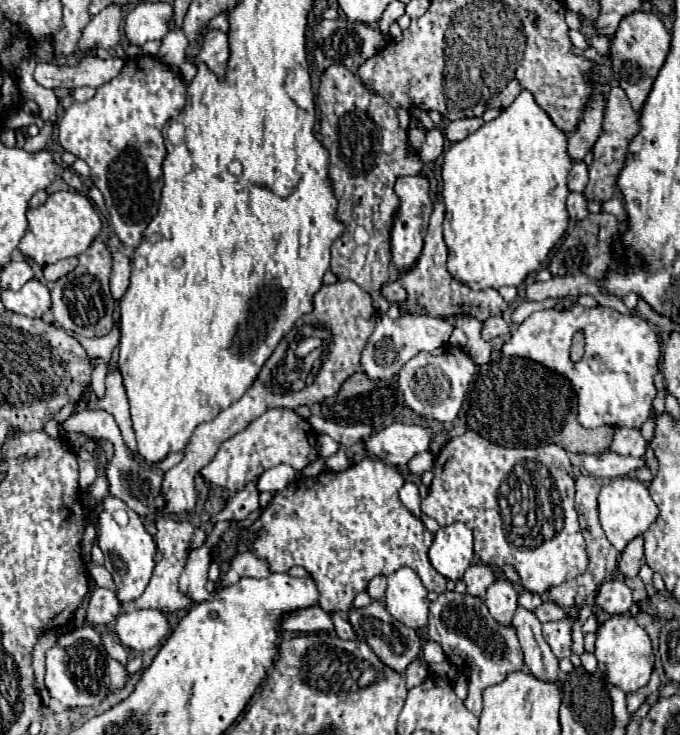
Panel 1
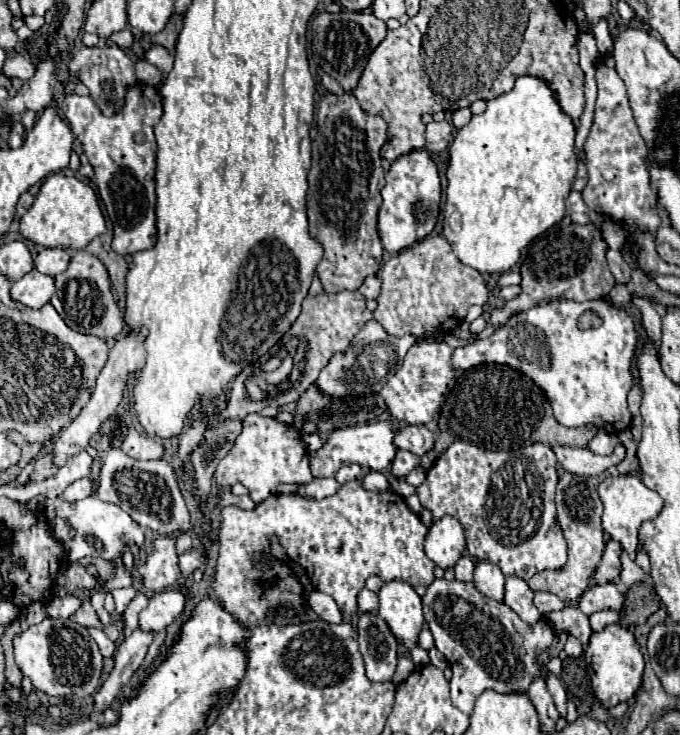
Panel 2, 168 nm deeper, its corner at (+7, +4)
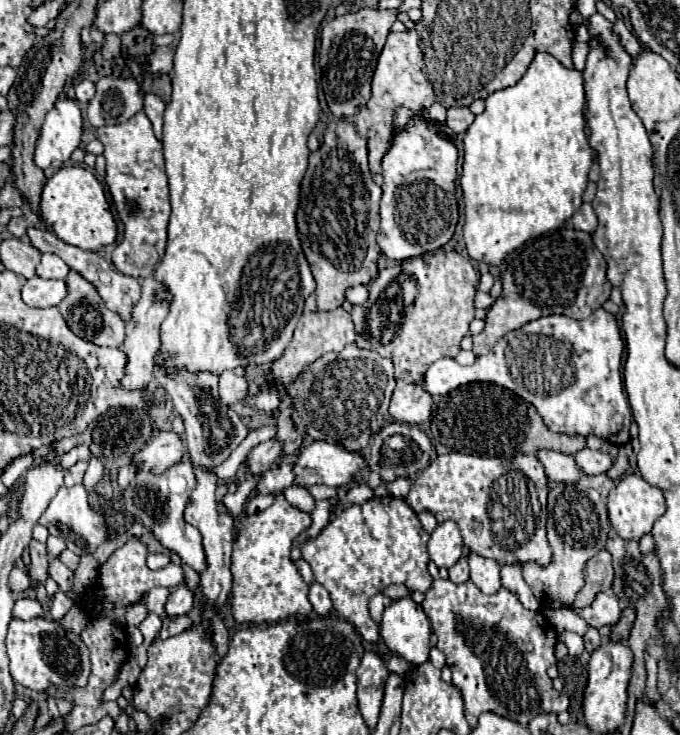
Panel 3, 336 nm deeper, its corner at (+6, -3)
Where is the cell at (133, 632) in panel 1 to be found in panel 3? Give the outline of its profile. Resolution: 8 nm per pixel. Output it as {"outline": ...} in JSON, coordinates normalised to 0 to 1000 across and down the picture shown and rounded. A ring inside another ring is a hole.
{"outline":[[[266,793],[263,799],[257,799],[251,804],[251,810],[249,810],[246,820],[243,820],[243,837],[246,839],[275,837],[281,831],[281,826],[284,826],[284,818],[287,818],[284,804],[272,793]]]}

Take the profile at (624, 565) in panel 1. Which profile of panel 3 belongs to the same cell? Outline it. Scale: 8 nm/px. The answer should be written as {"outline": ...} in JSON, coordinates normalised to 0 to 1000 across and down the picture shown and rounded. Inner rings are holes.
{"outline":[[[887,747],[863,766],[863,771],[860,771],[860,799],[849,807],[843,826],[869,823],[878,807],[899,801],[899,793],[901,793],[899,752],[893,747]]]}

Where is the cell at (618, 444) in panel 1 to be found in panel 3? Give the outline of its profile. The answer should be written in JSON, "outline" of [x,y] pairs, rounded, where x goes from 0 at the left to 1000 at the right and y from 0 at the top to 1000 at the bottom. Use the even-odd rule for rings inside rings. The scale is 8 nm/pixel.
{"outline":[[[866,608],[854,611],[846,619],[849,633],[863,644],[863,646],[881,646],[881,644],[893,644],[893,638],[901,633],[901,624],[887,616],[887,614],[872,614]]]}

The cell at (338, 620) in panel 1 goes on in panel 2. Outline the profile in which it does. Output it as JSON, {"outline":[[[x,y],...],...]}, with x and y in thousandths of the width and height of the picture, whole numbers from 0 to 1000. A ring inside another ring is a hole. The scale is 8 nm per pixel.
{"outline":[[[459,803],[453,811],[453,824],[479,846],[485,849],[500,849],[503,846],[503,835],[491,819],[488,811],[471,805],[471,803]]]}

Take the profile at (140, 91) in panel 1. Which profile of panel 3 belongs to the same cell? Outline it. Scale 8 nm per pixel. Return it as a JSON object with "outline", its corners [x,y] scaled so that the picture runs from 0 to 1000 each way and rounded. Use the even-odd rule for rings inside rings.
{"outline":[[[210,151],[196,156],[187,167],[163,170],[163,173],[137,173],[140,186],[151,195],[151,214],[157,219],[154,227],[154,249],[160,254],[166,279],[178,303],[184,306],[181,328],[166,341],[166,361],[193,377],[216,377],[225,371],[228,358],[243,344],[246,331],[246,301],[249,301],[249,254],[240,222],[240,195],[228,186],[222,165]],[[219,333],[231,344],[228,358],[204,361],[193,352],[193,341],[199,336]]]}

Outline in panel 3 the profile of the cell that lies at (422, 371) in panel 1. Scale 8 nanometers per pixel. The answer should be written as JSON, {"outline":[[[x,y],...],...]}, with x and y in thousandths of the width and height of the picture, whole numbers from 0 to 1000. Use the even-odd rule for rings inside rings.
{"outline":[[[622,513],[610,521],[593,521],[584,518],[584,527],[578,532],[575,548],[572,548],[572,565],[599,578],[619,578],[634,567],[637,556],[637,540],[622,532]]]}

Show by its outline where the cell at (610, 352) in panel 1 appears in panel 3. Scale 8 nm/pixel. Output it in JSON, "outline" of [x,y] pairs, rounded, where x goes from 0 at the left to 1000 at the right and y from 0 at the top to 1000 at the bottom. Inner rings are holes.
{"outline":[[[875,420],[863,434],[854,434],[854,437],[840,434],[834,429],[804,429],[804,431],[778,437],[775,442],[769,442],[757,450],[749,450],[737,464],[731,464],[731,469],[716,483],[701,486],[701,491],[696,497],[684,499],[684,497],[675,497],[669,488],[660,488],[660,486],[640,491],[625,507],[622,527],[634,537],[649,537],[649,535],[666,532],[675,524],[693,521],[693,518],[731,521],[743,529],[751,529],[754,535],[760,535],[763,540],[769,540],[781,551],[787,551],[787,556],[799,567],[807,586],[831,589],[831,592],[869,592],[872,589],[878,595],[887,595],[899,605],[919,605],[925,600],[928,551],[925,551],[925,543],[916,532],[916,513],[913,513],[916,478],[919,478],[919,467],[913,461],[910,439],[890,420]],[[816,461],[822,467],[828,467],[831,472],[834,469],[840,472],[840,478],[834,478],[837,491],[843,497],[840,507],[837,507],[837,502],[825,502],[831,507],[810,507],[810,486],[813,486],[810,467],[816,467]]]}

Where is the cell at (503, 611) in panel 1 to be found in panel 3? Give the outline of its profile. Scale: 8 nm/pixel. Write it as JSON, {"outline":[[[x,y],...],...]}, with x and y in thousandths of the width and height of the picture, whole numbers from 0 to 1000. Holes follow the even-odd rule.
{"outline":[[[699,752],[690,755],[690,774],[693,774],[693,790],[710,804],[710,807],[728,807],[737,799],[734,785],[734,769],[725,761],[704,758]]]}

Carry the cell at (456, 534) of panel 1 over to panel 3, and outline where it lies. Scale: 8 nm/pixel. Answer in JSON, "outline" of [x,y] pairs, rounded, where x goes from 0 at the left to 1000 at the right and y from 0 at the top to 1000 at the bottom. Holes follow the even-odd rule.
{"outline":[[[669,709],[646,712],[631,733],[631,758],[643,771],[666,771],[681,752],[678,722]]]}

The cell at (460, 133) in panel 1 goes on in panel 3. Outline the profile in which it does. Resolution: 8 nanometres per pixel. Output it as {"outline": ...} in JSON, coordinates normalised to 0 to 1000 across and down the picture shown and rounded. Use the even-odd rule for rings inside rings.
{"outline":[[[663,146],[657,148],[657,170],[669,181],[684,181],[687,173],[696,167],[699,156],[687,146]]]}

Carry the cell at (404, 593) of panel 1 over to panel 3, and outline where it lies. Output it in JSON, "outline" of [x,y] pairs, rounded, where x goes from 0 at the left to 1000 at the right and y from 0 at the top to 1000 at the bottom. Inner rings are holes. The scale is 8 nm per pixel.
{"outline":[[[604,812],[581,815],[563,834],[557,864],[566,878],[599,897],[604,905],[622,905],[631,897],[634,848]]]}

